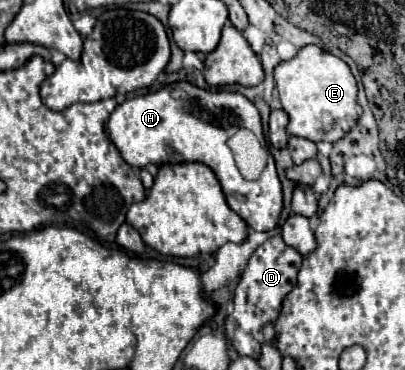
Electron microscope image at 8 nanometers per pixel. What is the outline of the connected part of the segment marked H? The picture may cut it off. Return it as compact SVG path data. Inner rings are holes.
M176 81L158 91L126 99L112 111L110 119L106 121L106 129L124 161L132 167L146 167L148 163L166 161L200 161L208 165L218 177L230 209L238 213L248 223L248 227L256 231L270 231L278 225L282 211L282 193L276 167L268 165L268 169L264 169L256 181L248 181L240 175L226 143L228 137L236 133L238 123L254 131L256 137L264 141L260 113L242 93L210 91L190 81Z

